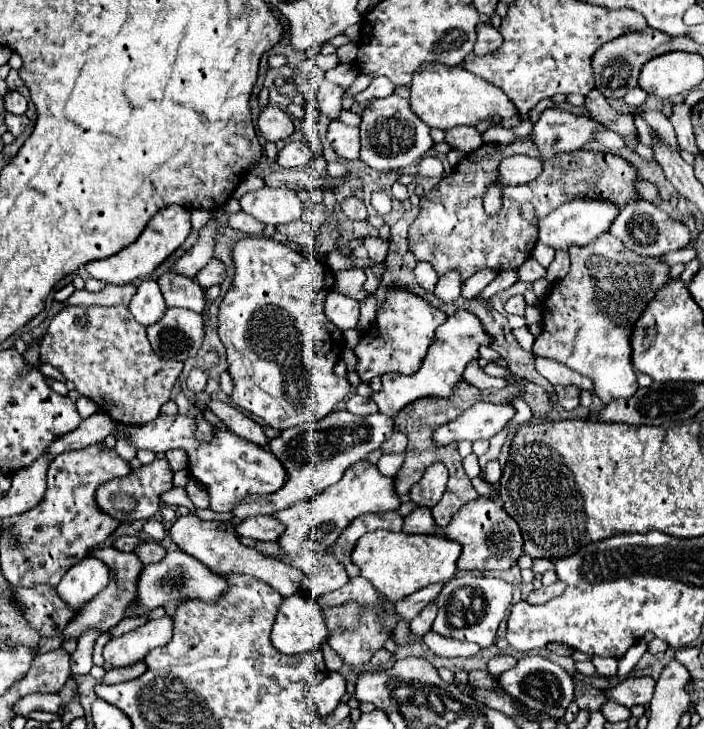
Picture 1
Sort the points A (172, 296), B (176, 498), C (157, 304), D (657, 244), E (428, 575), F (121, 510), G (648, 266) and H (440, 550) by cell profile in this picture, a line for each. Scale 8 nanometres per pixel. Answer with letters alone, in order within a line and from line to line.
A
B
C
D
E H
F
G

